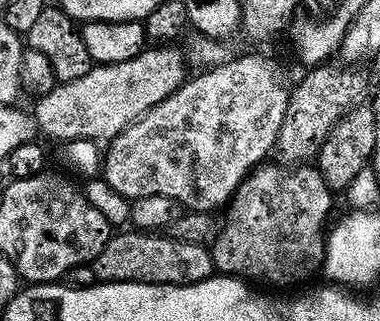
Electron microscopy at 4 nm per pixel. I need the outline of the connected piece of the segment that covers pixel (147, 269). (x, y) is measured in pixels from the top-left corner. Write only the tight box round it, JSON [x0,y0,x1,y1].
[92,230,215,284]

